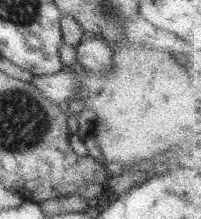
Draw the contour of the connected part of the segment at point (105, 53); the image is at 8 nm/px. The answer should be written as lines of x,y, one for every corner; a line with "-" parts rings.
86,35
75,47
77,61
88,72
104,75
104,73
108,73
114,67
112,66
114,52
104,38

